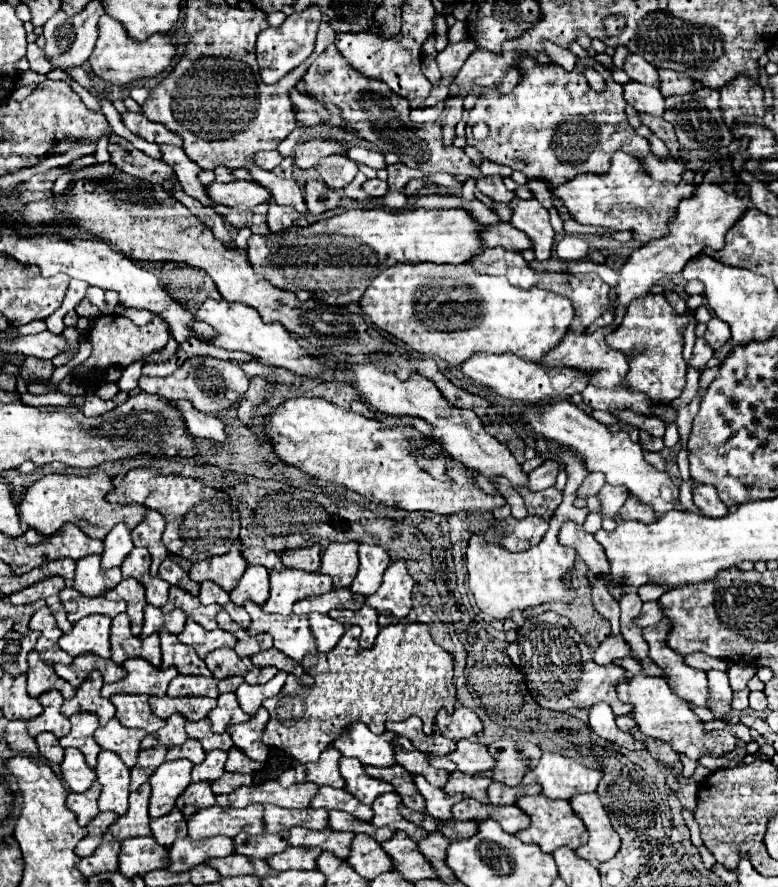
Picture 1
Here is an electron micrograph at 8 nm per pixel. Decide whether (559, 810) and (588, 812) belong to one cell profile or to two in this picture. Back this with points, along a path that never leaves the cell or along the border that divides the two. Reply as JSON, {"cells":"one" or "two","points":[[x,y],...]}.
{"cells":"two","points":[[570,801],[573,812],[585,823],[588,832],[587,843],[575,851]]}

